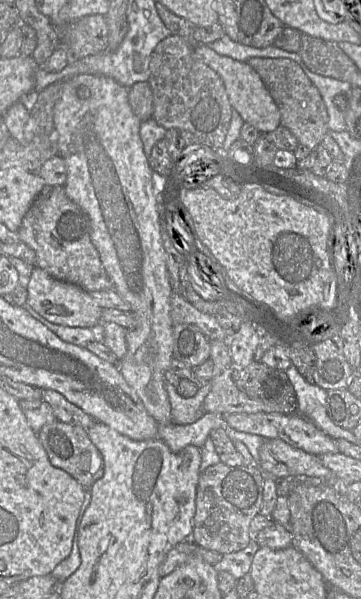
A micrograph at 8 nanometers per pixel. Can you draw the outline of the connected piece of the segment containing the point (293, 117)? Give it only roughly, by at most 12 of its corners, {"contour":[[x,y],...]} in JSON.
{"contour":[[252,57],[280,124],[310,150],[329,134],[322,96],[290,59]]}

